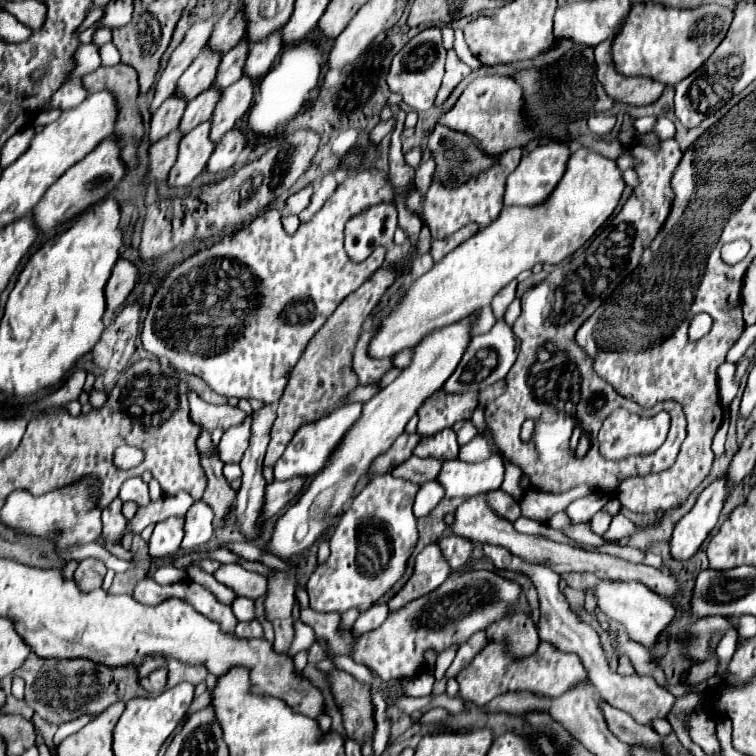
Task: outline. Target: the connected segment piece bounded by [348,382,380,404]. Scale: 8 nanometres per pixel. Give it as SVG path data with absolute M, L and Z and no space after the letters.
M374 382L374 384L370 384L370 386L358 386L358 388L348 396L348 402L360 402L360 404L364 404L366 400L374 398L374 396L378 394L378 390L380 390L380 384L378 384L378 382Z

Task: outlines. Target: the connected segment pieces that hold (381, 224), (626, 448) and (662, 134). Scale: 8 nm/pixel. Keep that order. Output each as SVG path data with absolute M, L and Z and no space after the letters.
M390 202L374 204L346 222L346 252L351 261L364 261L376 246L386 246L388 262L394 264L404 256L404 248L394 244L394 232L398 226L396 206Z
M618 410L604 420L599 430L599 449L602 456L608 460L622 460L628 456L648 456L664 444L668 428L670 428L670 416L666 412L658 412L654 418L642 418L638 414Z
M665 117L658 118L654 128L650 132L656 132L660 140L674 139L676 128L672 121Z

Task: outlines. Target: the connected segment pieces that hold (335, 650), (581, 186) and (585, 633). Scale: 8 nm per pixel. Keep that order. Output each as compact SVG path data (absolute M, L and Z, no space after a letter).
M468 570L450 574L434 592L390 612L376 630L360 636L354 634L354 628L342 628L342 616L338 612L314 612L312 608L302 608L300 620L312 626L316 636L326 642L326 652L330 656L350 656L356 664L376 672L382 680L410 680L424 670L424 654L428 650L434 650L438 656L452 644L462 646L472 634L506 618L518 604L520 594L522 586L514 580L502 578L490 570Z
M580 146L570 156L566 174L546 202L538 206L504 208L494 224L480 228L428 274L414 280L398 308L380 324L380 330L368 348L370 356L388 358L404 348L416 346L430 332L456 324L482 306L490 306L492 296L520 272L530 270L538 262L562 262L608 220L618 206L624 188L626 182L616 160Z
M484 542L482 548L484 548L484 554L496 564L496 568L508 568L508 570L524 572L526 576L532 578L532 582L534 582L534 586L538 590L538 596L540 596L540 612L542 612L540 614L540 626L538 626L540 640L550 642L552 646L560 648L562 652L576 652L578 658L582 660L584 668L586 668L586 672L588 672L588 678L592 680L592 684L596 686L598 694L608 704L628 712L638 724L650 724L650 720L654 720L654 718L660 718L660 716L666 718L668 716L670 708L674 706L674 696L668 690L660 688L652 676L628 676L628 678L622 678L622 676L610 672L596 630L590 628L588 624L584 624L582 620L578 620L572 614L566 598L560 594L560 588L558 588L560 576L556 572L552 572L546 566L526 564L518 556L514 556L508 548L502 548L502 546L496 546L496 544Z

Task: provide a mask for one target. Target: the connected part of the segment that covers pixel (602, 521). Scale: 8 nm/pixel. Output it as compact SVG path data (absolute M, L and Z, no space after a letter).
M598 512L598 514L594 514L594 516L592 516L592 520L590 520L590 530L592 530L594 534L600 534L600 536L602 536L602 534L608 530L610 520L612 520L612 516L610 516L610 514Z

